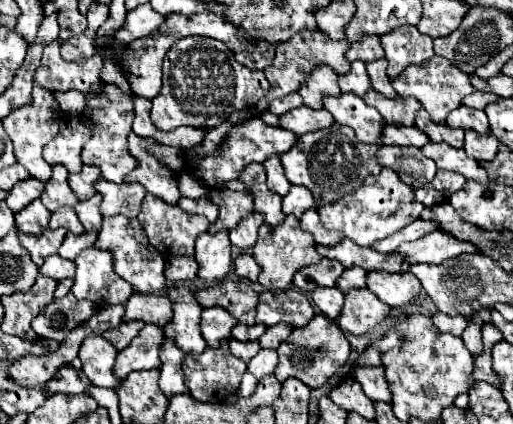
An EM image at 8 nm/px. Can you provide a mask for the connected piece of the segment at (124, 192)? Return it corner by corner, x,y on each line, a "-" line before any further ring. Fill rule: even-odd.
97,179
95,189
103,195
101,215
125,215
129,219
139,215
141,201
145,197
145,187
139,183
109,183
107,179

